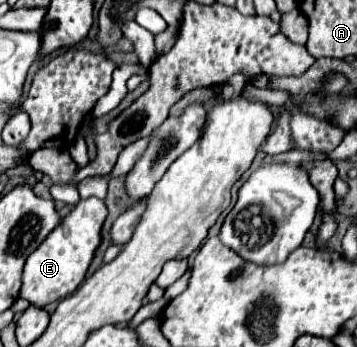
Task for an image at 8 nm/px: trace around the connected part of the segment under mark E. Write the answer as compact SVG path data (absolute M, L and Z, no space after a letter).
M99 198L79 200L73 206L73 210L61 220L61 224L55 230L51 230L51 236L47 236L41 242L41 246L37 246L37 250L27 258L19 296L35 306L47 306L55 300L73 294L83 282L95 258L95 250L101 244L101 228L105 218L107 218L107 206L103 200Z

